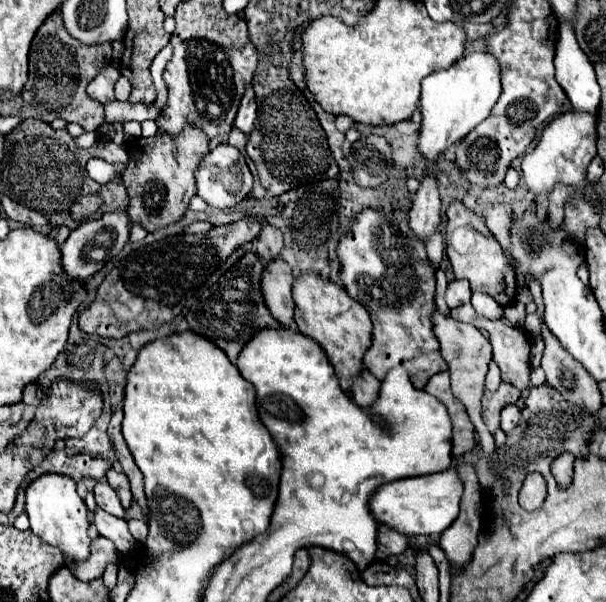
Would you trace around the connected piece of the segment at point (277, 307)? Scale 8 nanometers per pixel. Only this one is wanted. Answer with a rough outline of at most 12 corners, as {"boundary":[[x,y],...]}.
{"boundary":[[279,259],[263,271],[263,297],[271,315],[293,323],[293,273]]}

